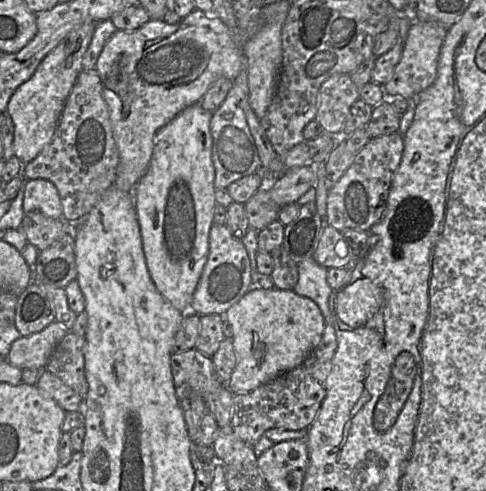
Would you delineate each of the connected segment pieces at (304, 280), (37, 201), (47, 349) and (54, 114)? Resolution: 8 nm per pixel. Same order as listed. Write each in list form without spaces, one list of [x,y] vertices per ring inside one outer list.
[[[310,257],[298,264],[298,275],[298,282],[293,291],[313,300],[320,308],[326,324],[332,324],[329,298],[333,290],[327,282],[327,268]]]
[[[43,178],[25,181],[24,214],[37,211],[53,219],[63,217],[62,204],[56,186]]]
[[[55,320],[40,332],[15,340],[7,360],[20,369],[46,367],[54,349],[68,332]]]
[[[87,21],[69,32],[41,61],[32,77],[19,86],[11,96],[6,114],[11,117],[14,125],[14,156],[23,164],[35,159],[52,140],[66,100],[83,71],[83,57],[96,24],[94,21]]]

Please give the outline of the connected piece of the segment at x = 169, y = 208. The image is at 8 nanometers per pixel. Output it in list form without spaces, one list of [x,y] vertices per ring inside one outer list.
[[[197,103],[160,128],[154,137],[147,170],[133,192],[151,279],[163,297],[183,314],[193,312],[190,305],[208,259],[209,233],[217,204],[210,131],[212,115]]]

